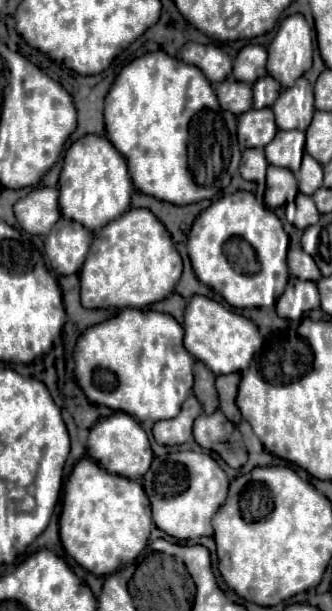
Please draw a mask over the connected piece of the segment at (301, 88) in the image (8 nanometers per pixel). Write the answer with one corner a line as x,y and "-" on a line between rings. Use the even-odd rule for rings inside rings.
299,78
295,86
285,88
279,94
279,100
273,104
279,130
305,130
313,112
313,86
307,82
307,78

